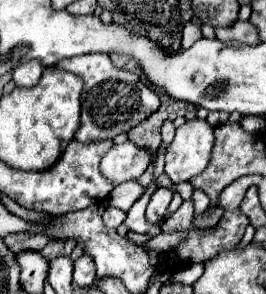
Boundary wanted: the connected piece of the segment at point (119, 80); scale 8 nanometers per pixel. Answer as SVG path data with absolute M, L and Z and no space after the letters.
M90 52L88 56L74 56L68 60L60 60L60 64L56 66L80 76L84 82L82 96L80 96L82 124L76 132L76 140L80 140L82 144L108 140L114 138L116 134L128 132L160 108L160 96L142 80L142 76L124 68L116 68L108 54Z

